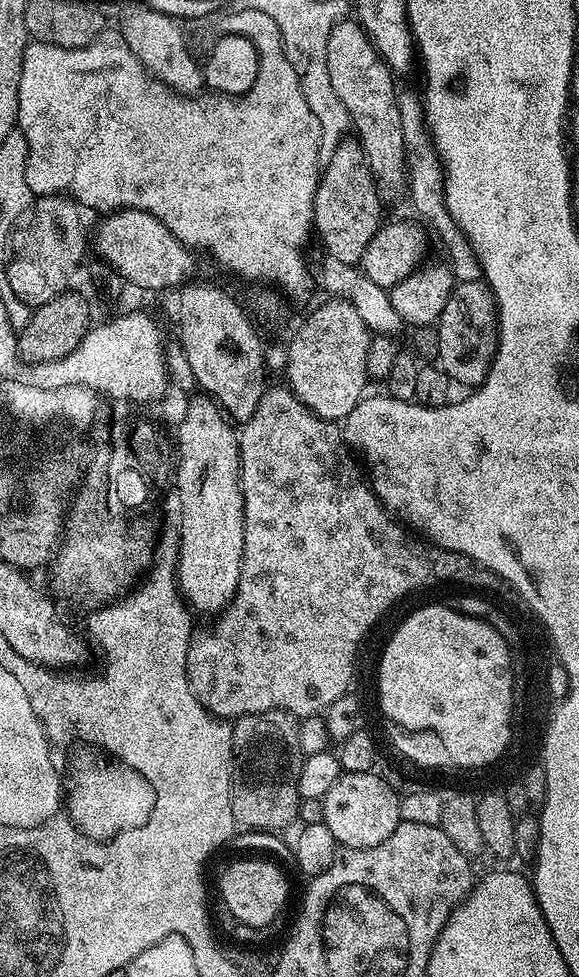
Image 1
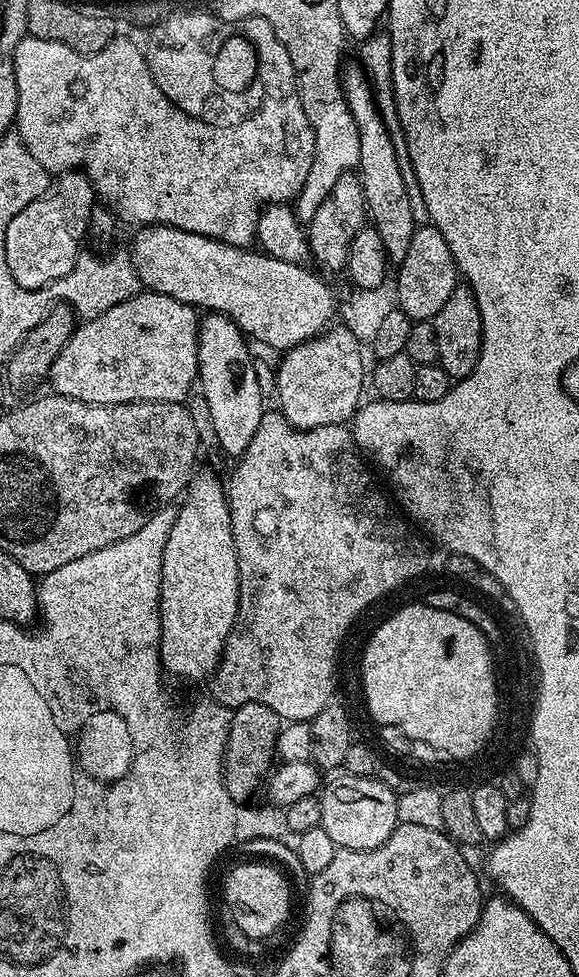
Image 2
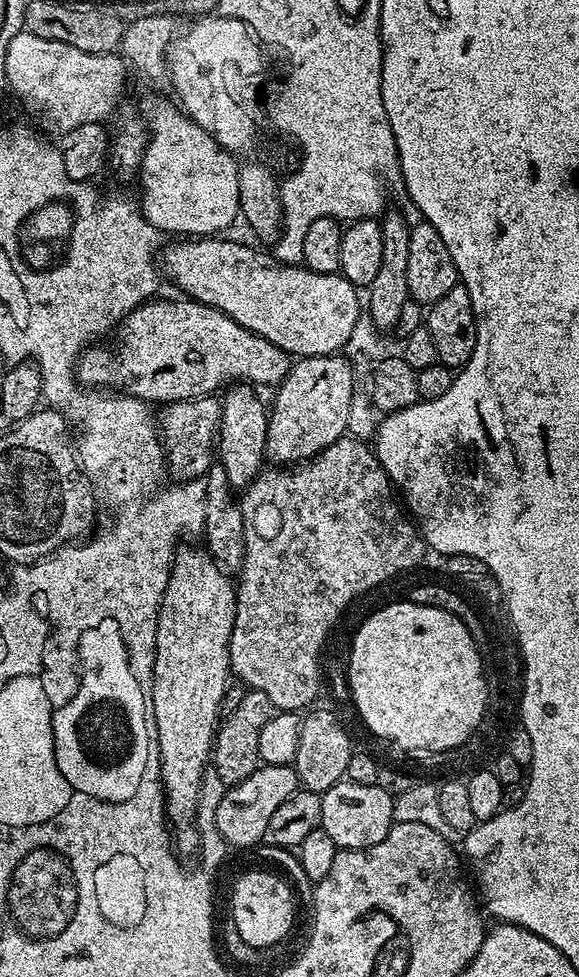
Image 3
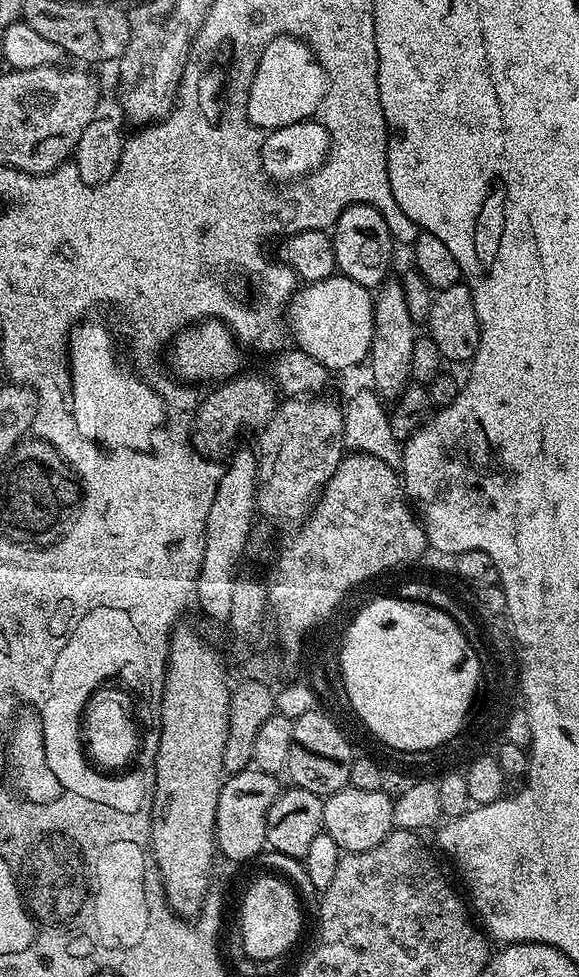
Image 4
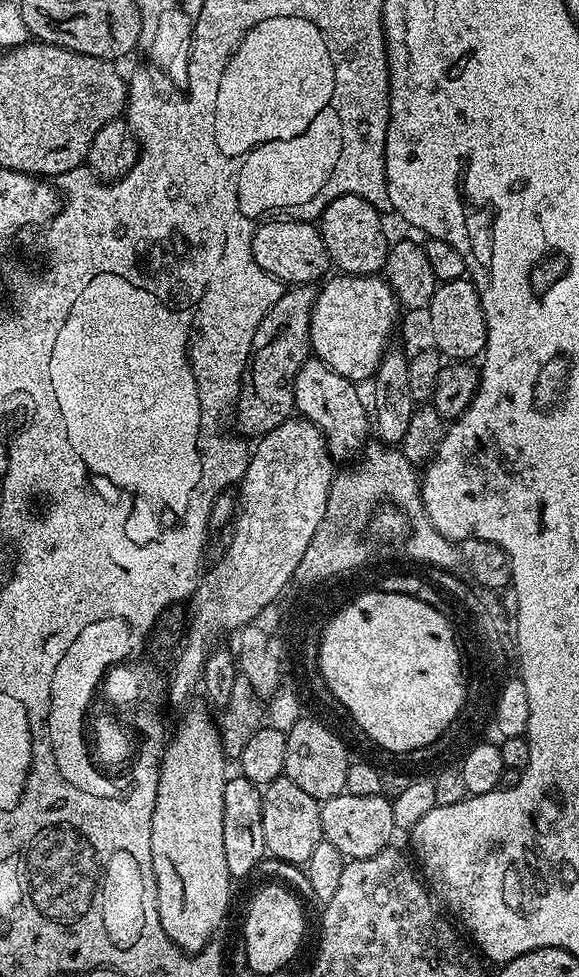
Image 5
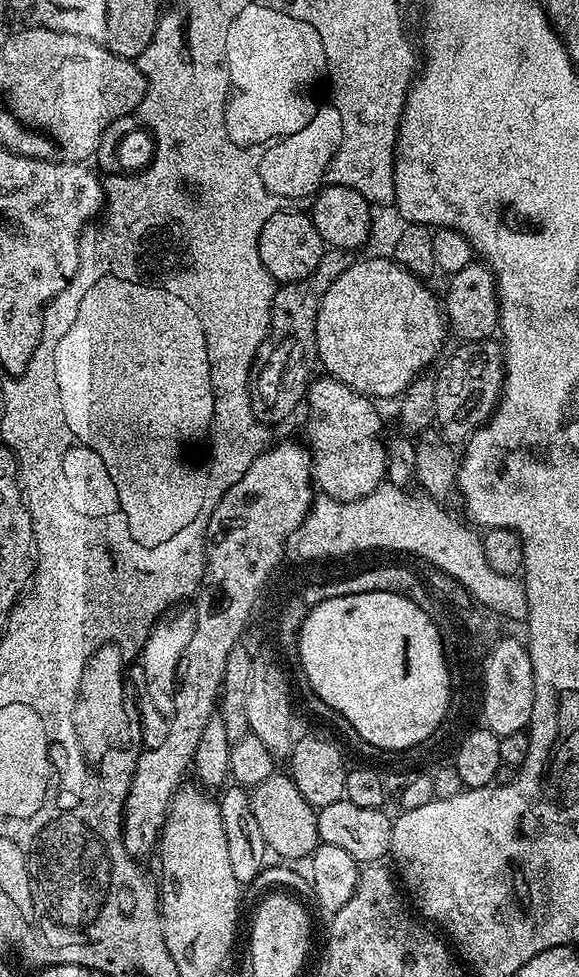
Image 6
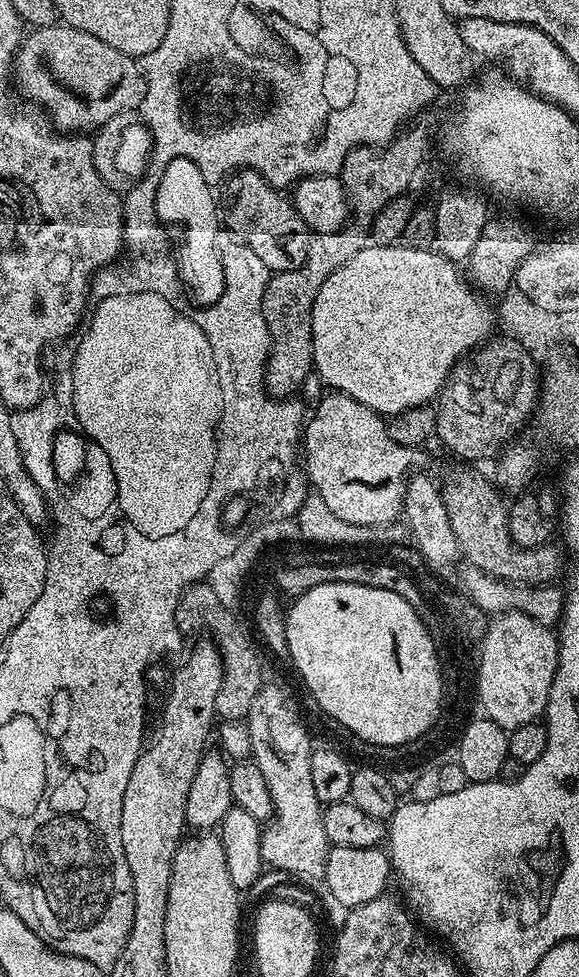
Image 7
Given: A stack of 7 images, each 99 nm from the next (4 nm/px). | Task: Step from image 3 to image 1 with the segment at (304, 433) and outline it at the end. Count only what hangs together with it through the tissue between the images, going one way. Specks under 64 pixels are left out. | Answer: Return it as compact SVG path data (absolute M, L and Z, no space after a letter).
M335 298L325 301L301 322L296 337L287 342L287 364L282 372L288 375L287 387L314 415L340 422L365 395L364 384L369 383L366 350L370 350L373 333L350 302Z

